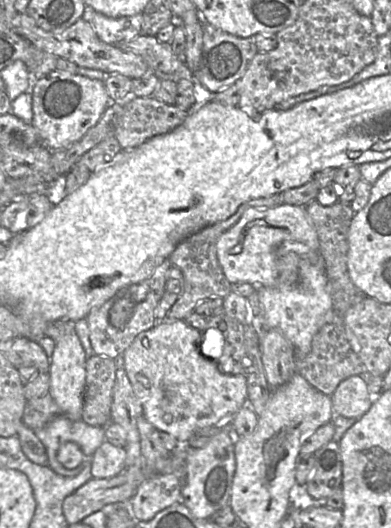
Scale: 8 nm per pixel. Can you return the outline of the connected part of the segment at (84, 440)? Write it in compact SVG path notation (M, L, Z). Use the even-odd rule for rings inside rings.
M58 415L54 417L47 426L34 431L34 433L46 449L49 462L48 467L50 467L55 473L65 477L72 477L77 475L85 466L87 466L87 461L89 461L91 465L93 454L95 453L96 449L105 441L104 427L91 426L82 421L81 419L70 420L64 415ZM66 441L77 443L83 454L88 455L88 460L86 461L86 458L84 458L83 455L82 463L74 469L64 468L57 459L57 452L59 447L63 442Z

